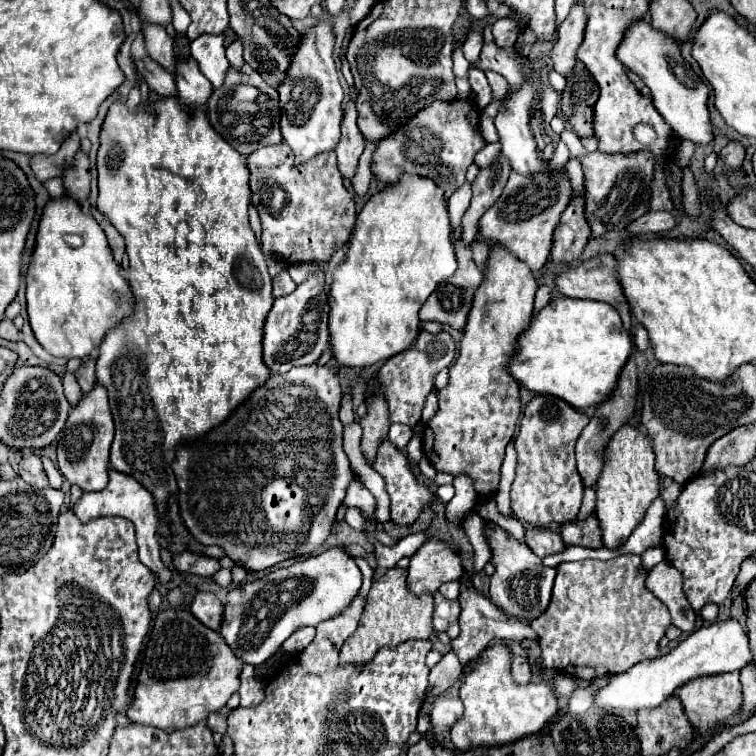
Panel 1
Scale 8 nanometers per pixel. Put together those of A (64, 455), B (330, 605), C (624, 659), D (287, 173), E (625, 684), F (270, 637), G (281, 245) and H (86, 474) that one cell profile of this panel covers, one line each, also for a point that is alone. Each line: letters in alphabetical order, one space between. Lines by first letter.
A H
B F
C
D G
E

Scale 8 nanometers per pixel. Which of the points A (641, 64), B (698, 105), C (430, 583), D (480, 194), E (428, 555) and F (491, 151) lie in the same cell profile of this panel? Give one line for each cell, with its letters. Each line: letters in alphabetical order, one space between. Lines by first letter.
A B
C E
D
F

